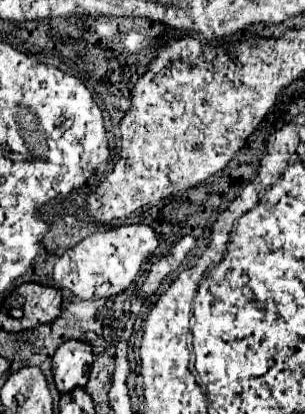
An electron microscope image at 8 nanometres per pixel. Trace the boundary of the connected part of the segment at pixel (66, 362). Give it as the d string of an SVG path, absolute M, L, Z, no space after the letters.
M66 341L52 357L54 385L60 393L68 393L74 387L88 383L88 371L92 365L92 347L86 341Z

